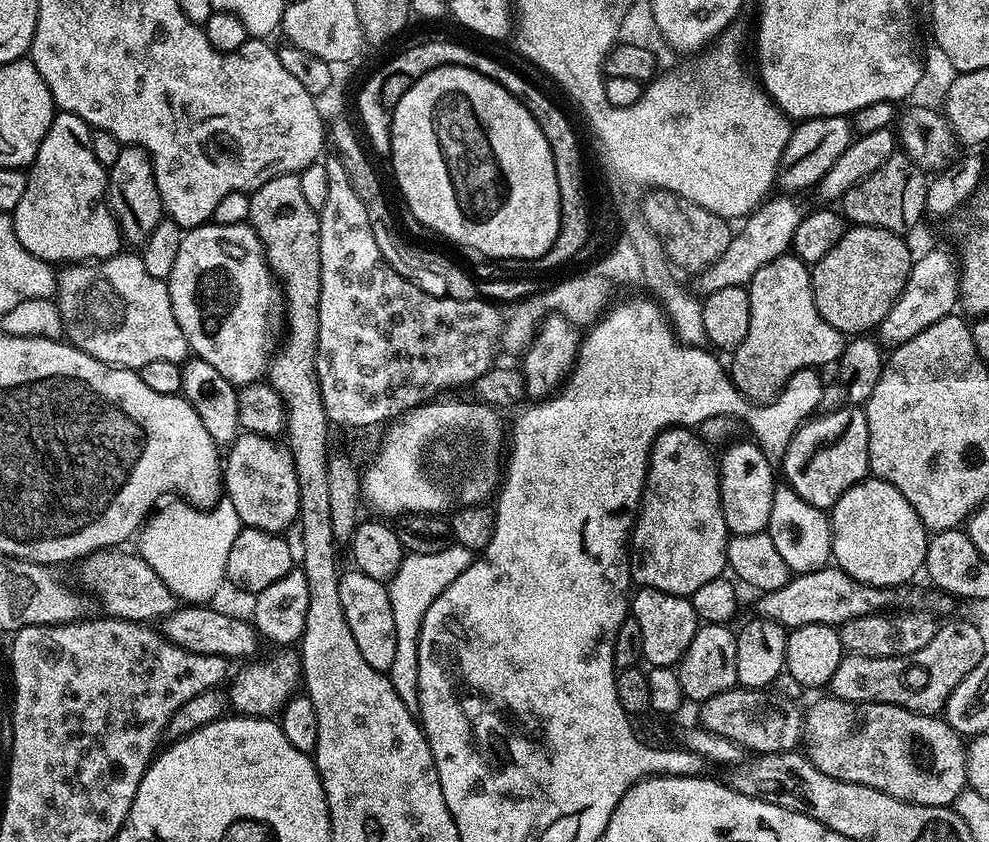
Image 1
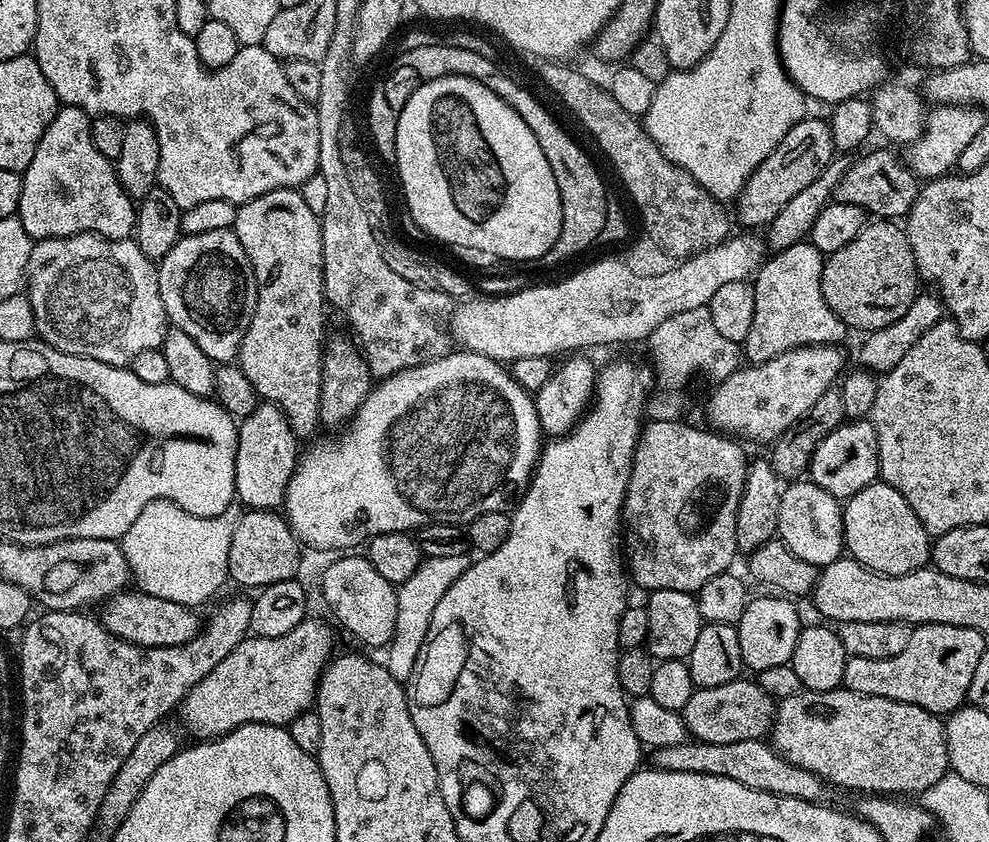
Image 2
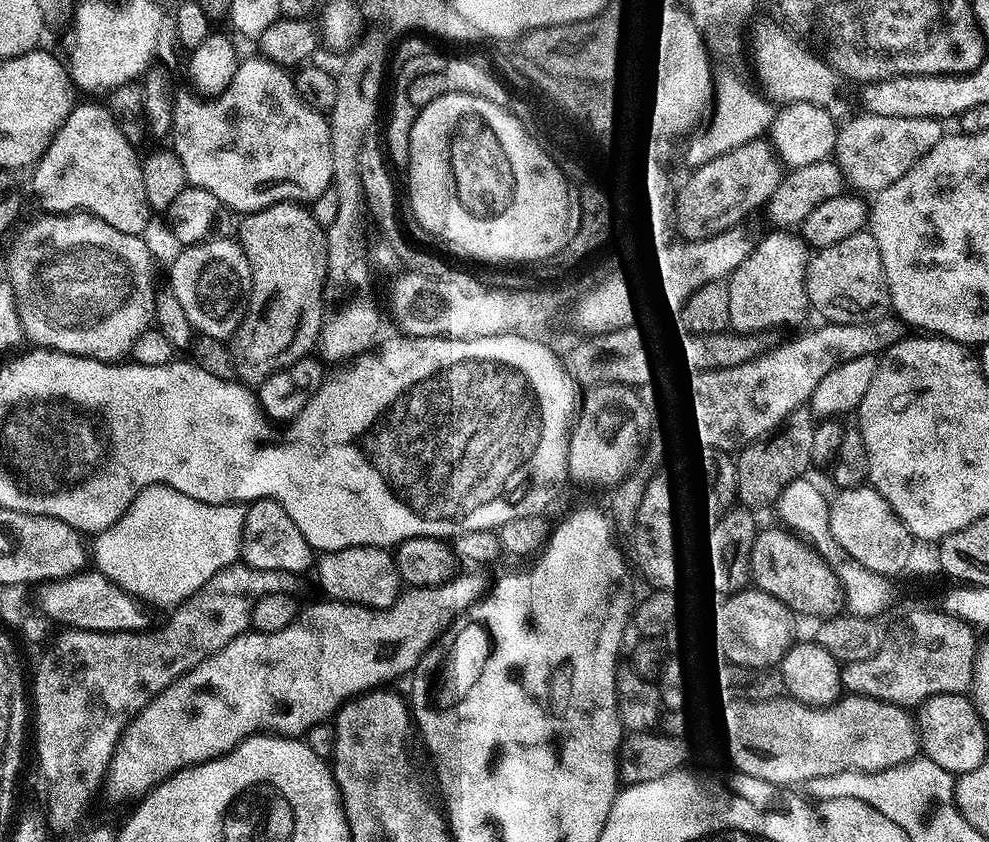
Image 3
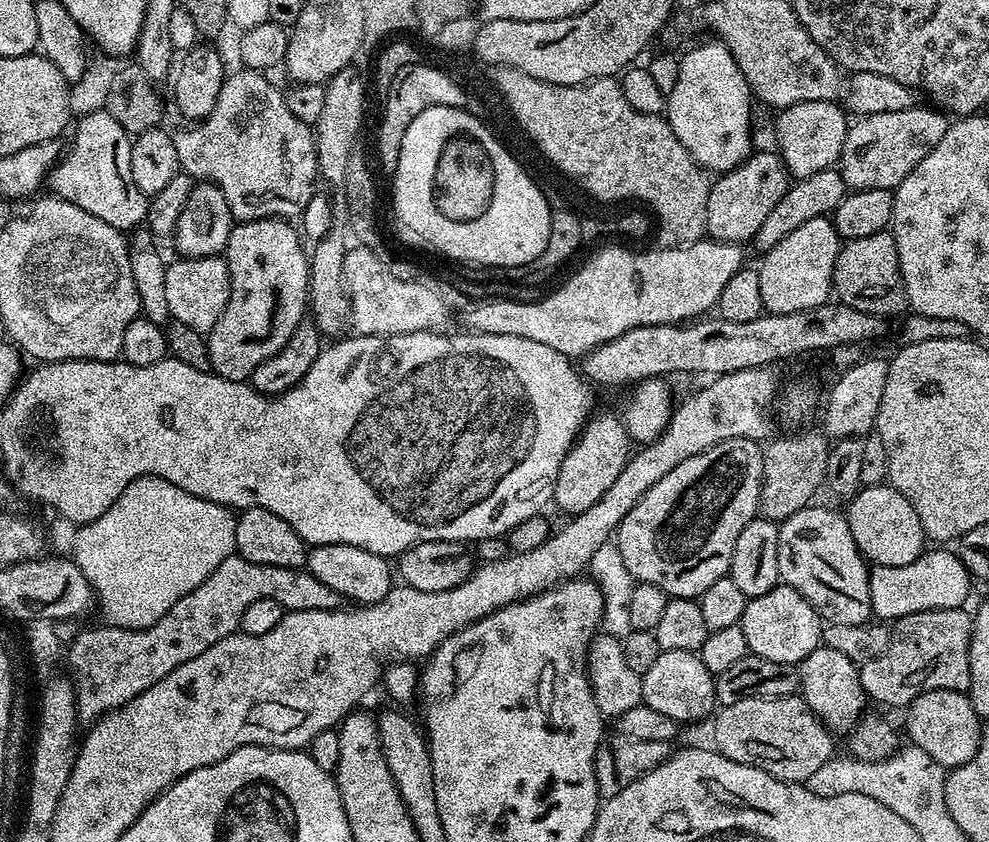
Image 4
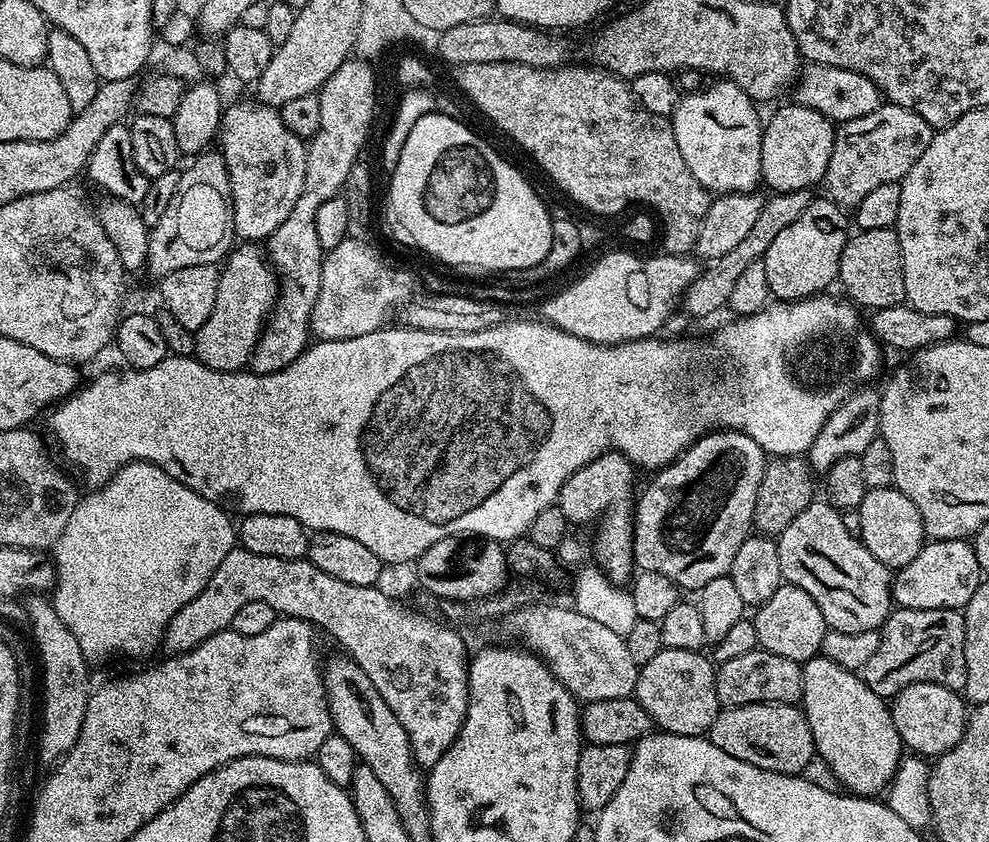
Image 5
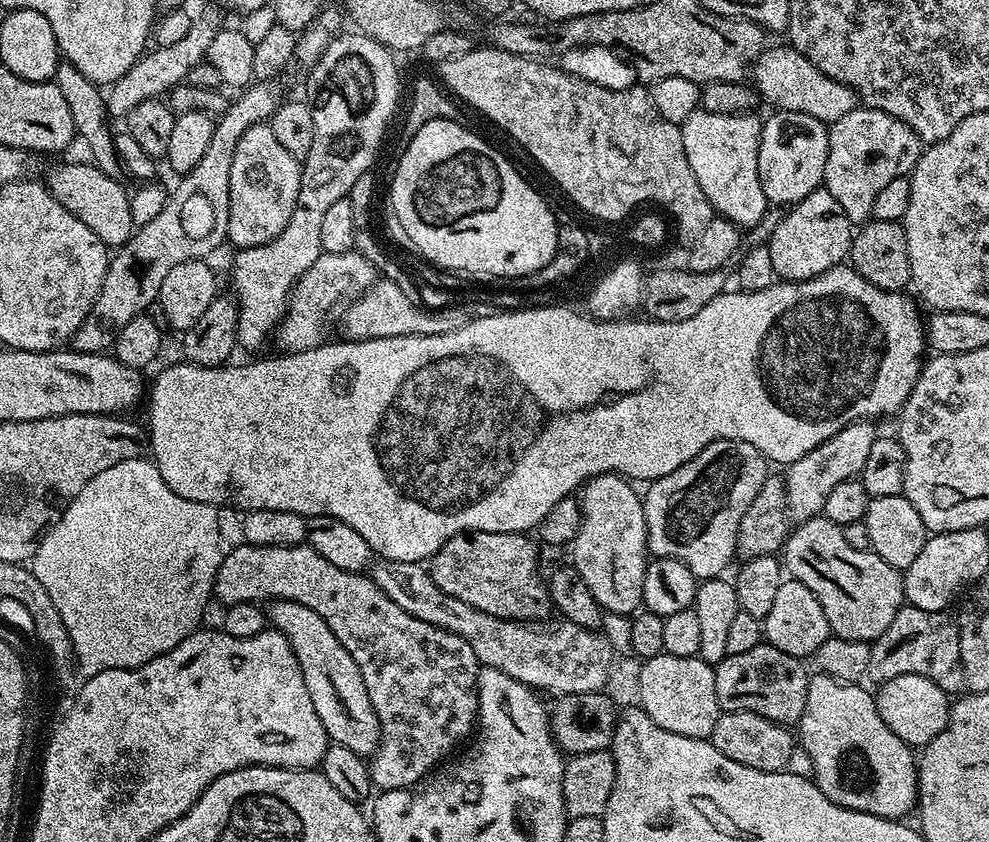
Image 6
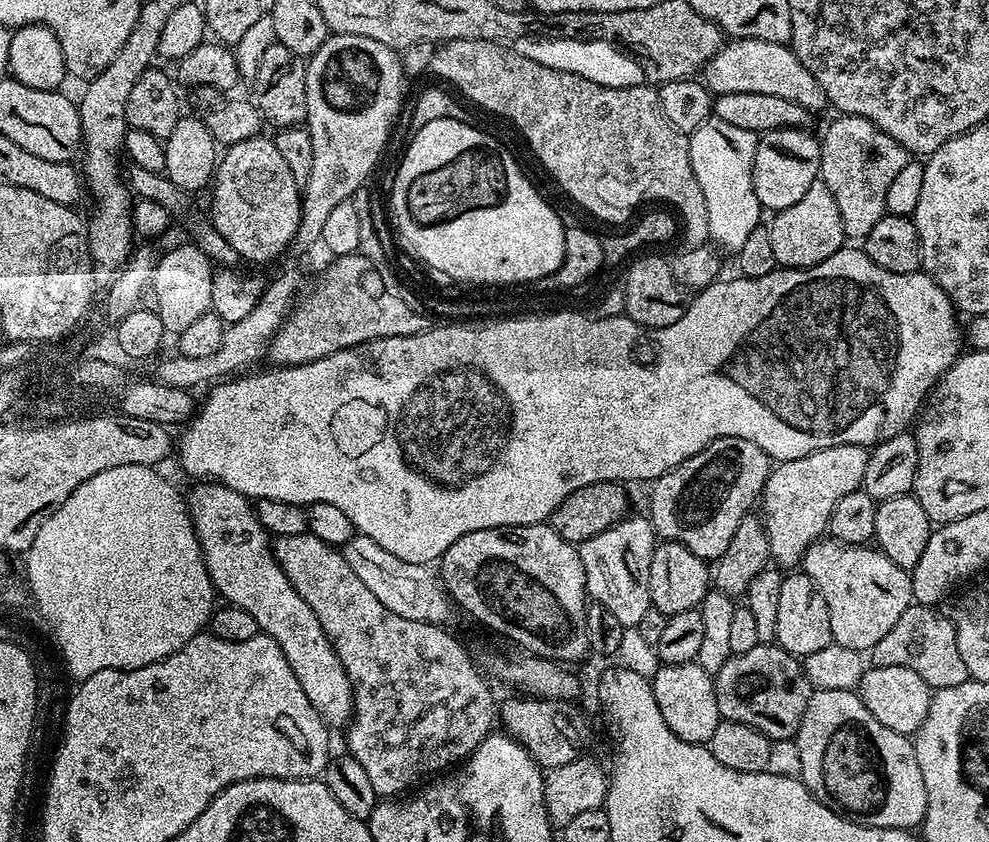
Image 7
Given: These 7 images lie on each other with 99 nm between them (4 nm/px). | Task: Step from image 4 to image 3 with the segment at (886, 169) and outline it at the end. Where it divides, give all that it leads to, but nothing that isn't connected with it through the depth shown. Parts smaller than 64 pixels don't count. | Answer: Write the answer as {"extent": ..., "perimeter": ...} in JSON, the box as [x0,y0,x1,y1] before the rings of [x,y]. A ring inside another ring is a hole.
{"extent":[834,114,945,190],"perimeter":[[[861,114],[848,125],[843,125],[834,153],[845,169],[853,168],[864,188],[883,190],[902,178],[913,166],[920,163],[945,139],[945,121],[934,118],[894,118],[893,116]]]}

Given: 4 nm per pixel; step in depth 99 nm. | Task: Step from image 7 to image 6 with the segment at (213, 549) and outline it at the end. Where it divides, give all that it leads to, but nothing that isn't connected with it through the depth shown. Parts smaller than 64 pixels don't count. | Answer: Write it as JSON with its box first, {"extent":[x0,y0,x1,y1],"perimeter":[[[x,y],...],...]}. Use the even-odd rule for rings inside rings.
{"extent":[267,600,380,758],"perimeter":[[[273,600],[267,605],[268,623],[275,631],[281,632],[290,642],[290,650],[294,650],[294,658],[298,658],[298,666],[302,666],[302,678],[306,678],[306,690],[310,690],[310,699],[314,702],[314,710],[322,721],[329,741],[338,746],[347,746],[354,754],[368,758],[380,745],[380,723],[378,714],[374,714],[374,706],[370,706],[370,694],[366,694],[366,682],[362,682],[362,670],[358,670],[358,662],[350,658],[350,650],[334,638],[334,630],[322,622],[319,614],[314,614],[310,606],[302,606],[300,602],[289,600]]]}

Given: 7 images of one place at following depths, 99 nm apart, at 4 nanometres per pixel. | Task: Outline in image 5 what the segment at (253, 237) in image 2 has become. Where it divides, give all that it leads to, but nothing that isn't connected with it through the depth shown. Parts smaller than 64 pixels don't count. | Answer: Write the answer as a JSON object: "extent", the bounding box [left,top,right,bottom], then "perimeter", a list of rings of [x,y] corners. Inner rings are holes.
{"extent":[194,242,280,372],"perimeter":[[[252,242],[239,246],[241,248],[233,247],[223,261],[219,269],[218,294],[214,294],[214,310],[210,310],[210,318],[206,318],[194,334],[195,359],[201,360],[210,370],[219,372],[238,372],[249,367],[254,346],[280,295],[279,279],[265,253],[261,249],[259,252],[256,249],[259,247]]]}

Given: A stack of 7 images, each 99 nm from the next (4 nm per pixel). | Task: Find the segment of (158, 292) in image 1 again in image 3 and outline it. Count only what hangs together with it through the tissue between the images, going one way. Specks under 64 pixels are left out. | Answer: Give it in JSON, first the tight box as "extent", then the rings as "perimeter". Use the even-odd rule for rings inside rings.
{"extent":[6,212,156,362],"perimeter":[[[70,212],[67,214],[44,214],[41,220],[33,222],[24,229],[12,246],[8,256],[8,273],[6,279],[16,295],[18,318],[22,322],[25,337],[38,348],[50,348],[53,352],[69,352],[75,356],[89,356],[95,360],[120,362],[131,353],[134,342],[147,328],[153,327],[156,319],[156,272],[152,269],[152,252],[148,249],[147,239],[134,234],[122,234],[122,230],[114,230],[114,226],[106,226],[102,218],[91,216],[89,212]]]}

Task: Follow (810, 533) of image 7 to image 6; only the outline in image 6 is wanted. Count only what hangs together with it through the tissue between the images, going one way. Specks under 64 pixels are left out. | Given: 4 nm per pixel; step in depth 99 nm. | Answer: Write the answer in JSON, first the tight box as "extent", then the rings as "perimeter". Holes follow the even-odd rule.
{"extent":[783,420,878,522],"perimeter":[[[857,420],[855,424],[838,430],[838,434],[834,434],[829,440],[822,442],[814,450],[810,450],[810,454],[806,454],[802,458],[798,458],[793,464],[787,465],[786,471],[783,473],[784,493],[788,499],[786,511],[793,521],[803,522],[809,520],[812,516],[821,515],[826,502],[826,494],[830,494],[830,490],[834,490],[834,486],[838,486],[838,482],[846,482],[859,477],[862,466],[866,466],[870,446],[874,446],[876,441],[878,435],[876,426],[875,423],[867,420]]]}

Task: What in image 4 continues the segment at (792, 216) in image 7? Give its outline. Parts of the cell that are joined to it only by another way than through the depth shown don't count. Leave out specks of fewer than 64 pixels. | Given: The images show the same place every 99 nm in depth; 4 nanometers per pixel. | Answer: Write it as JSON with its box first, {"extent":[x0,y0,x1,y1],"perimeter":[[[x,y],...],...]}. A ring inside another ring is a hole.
{"extent":[758,216,841,314],"perimeter":[[[815,216],[810,222],[802,222],[798,230],[790,230],[778,246],[763,253],[764,261],[758,264],[758,287],[762,289],[765,313],[794,314],[829,303],[832,271],[841,247],[835,223],[828,216]]]}

